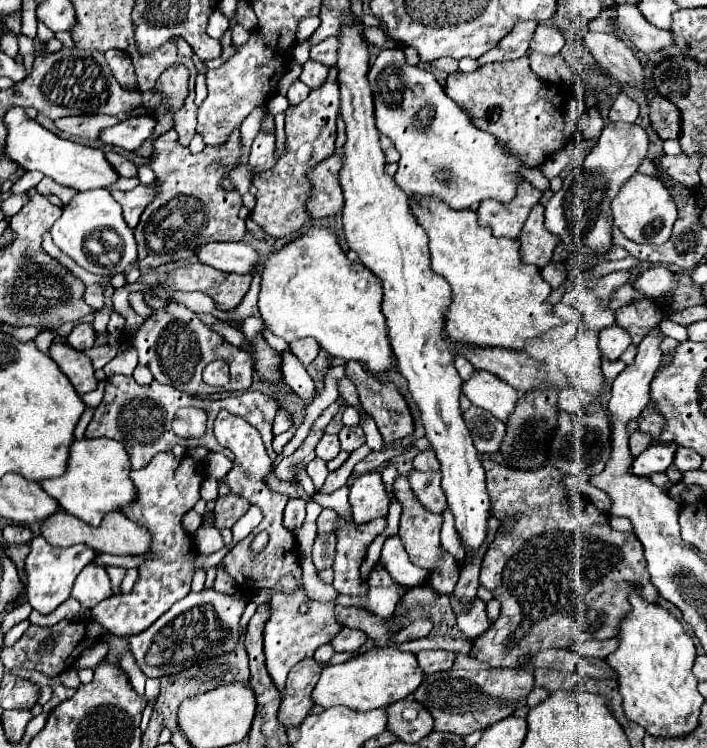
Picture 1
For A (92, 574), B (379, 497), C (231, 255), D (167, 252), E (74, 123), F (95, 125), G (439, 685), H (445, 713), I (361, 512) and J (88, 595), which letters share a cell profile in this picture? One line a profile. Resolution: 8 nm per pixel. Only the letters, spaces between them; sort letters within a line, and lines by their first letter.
A J
B I
C
D
E F
G H

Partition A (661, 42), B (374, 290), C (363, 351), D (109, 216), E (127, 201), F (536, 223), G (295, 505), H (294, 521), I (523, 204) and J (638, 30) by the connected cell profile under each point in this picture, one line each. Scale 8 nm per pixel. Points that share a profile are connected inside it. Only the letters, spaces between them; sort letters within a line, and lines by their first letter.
A J
B C
D
E
F
G H
I

